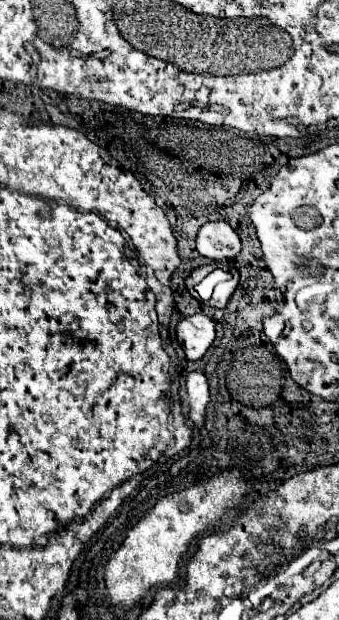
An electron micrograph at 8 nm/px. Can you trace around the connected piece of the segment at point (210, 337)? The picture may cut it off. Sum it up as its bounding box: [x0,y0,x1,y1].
[175,314,215,360]

